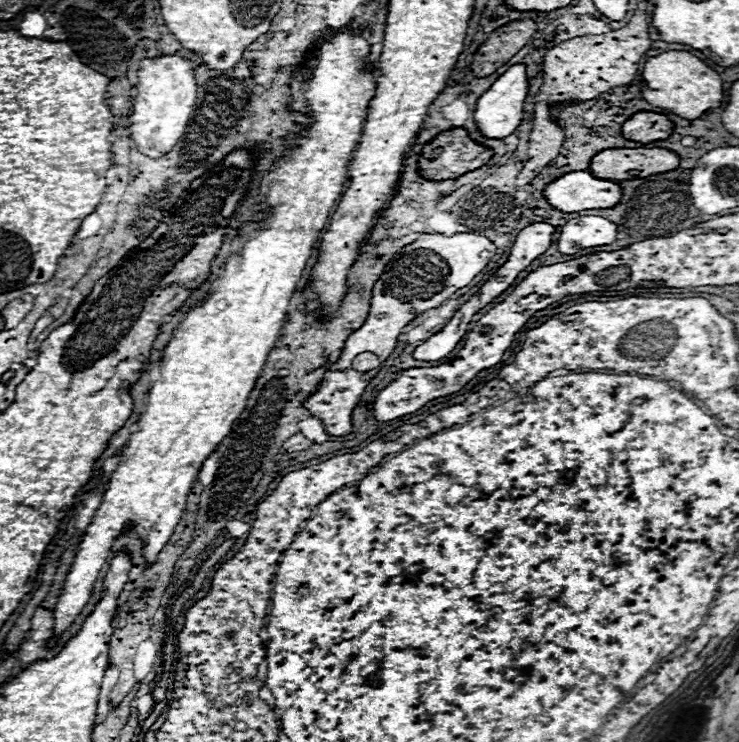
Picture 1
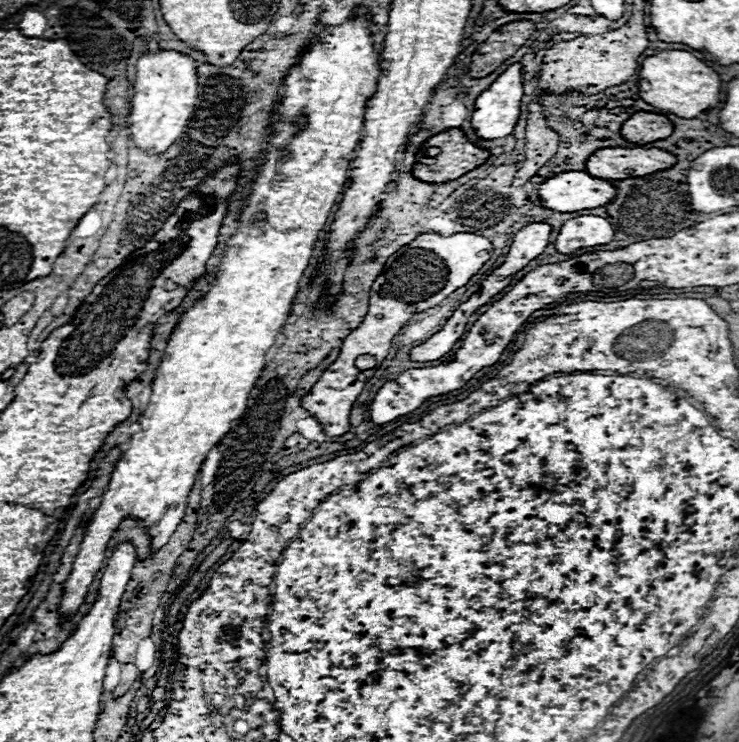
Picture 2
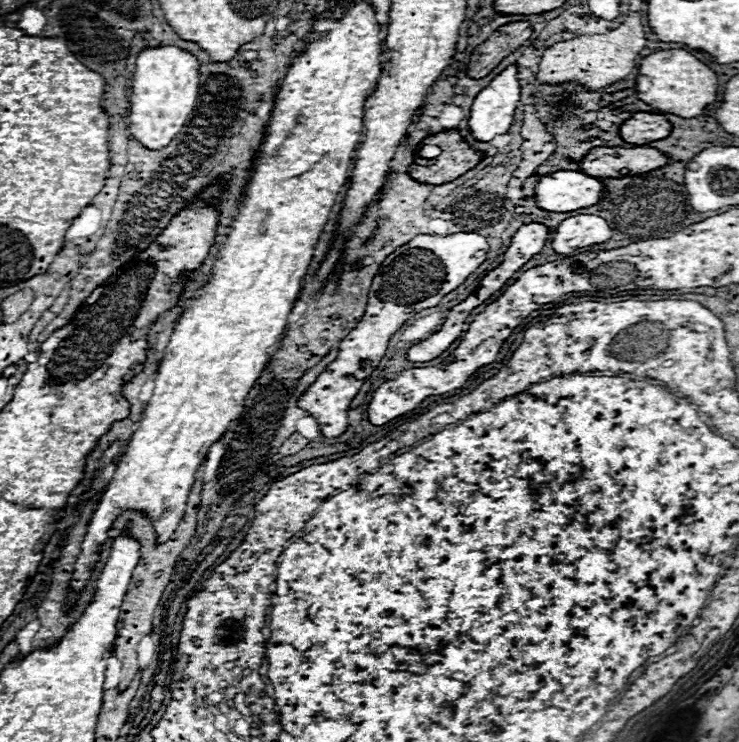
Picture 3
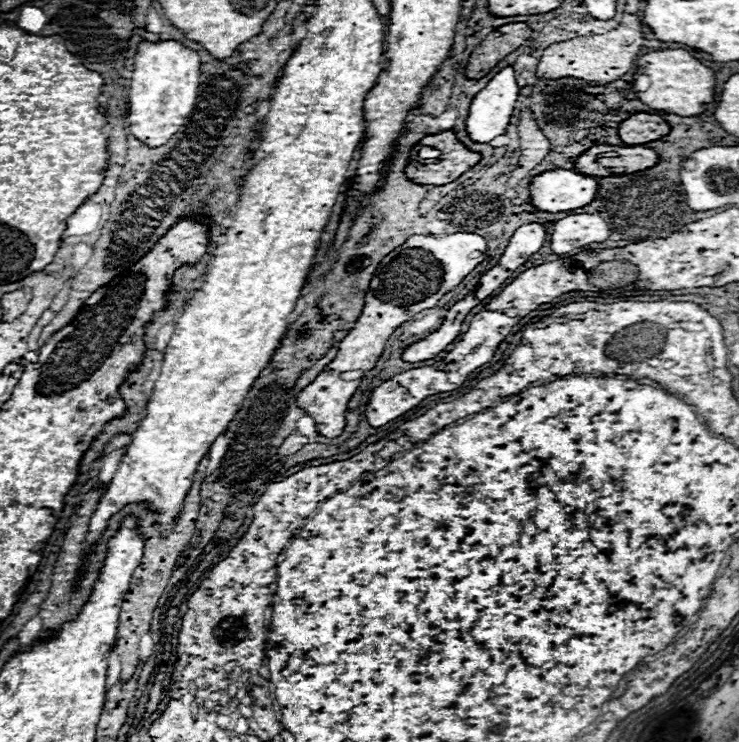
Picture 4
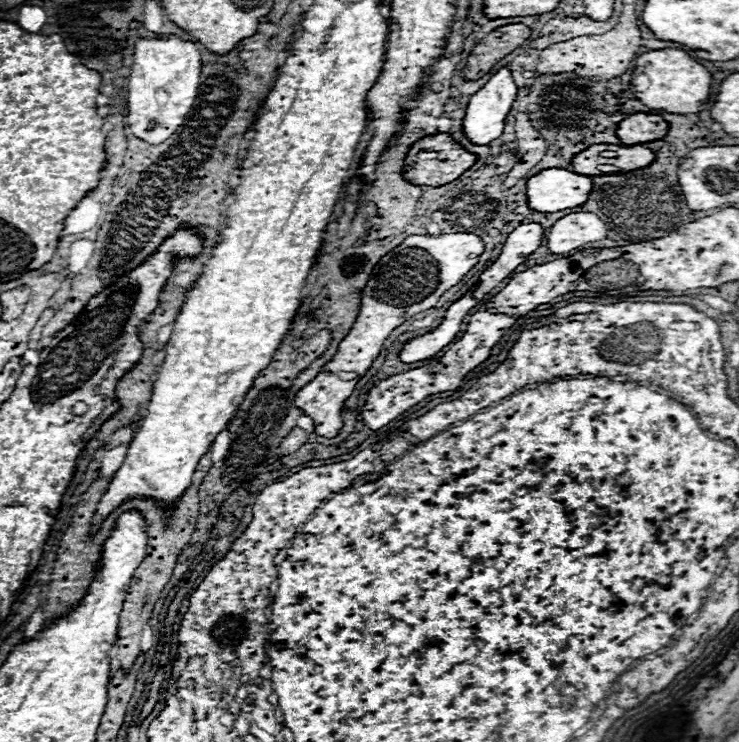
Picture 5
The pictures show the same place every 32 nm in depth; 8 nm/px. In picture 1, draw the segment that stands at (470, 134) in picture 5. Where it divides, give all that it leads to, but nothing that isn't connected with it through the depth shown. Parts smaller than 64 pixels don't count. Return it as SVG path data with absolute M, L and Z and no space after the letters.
M514 64L478 98L474 122L486 138L506 138L506 136L514 134L514 130L518 128L518 124L522 120L522 104L526 98L526 86L528 86L526 66Z

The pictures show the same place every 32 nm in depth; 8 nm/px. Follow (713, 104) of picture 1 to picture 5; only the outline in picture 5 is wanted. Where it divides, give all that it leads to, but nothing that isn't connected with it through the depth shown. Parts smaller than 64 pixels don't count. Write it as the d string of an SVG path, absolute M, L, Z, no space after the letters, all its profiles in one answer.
M664 48L664 50L650 50L636 58L636 66L632 76L646 74L650 80L650 86L644 92L636 92L636 98L654 110L674 112L674 114L696 114L702 110L702 104L710 98L710 86L712 76L710 72L692 60L684 50L678 48Z

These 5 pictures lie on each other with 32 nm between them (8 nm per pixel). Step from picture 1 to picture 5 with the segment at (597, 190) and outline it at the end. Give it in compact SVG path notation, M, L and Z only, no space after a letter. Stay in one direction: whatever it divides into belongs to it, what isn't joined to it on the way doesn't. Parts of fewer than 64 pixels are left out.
M548 168L528 178L526 200L536 212L558 212L580 206L592 190L590 176L564 168Z

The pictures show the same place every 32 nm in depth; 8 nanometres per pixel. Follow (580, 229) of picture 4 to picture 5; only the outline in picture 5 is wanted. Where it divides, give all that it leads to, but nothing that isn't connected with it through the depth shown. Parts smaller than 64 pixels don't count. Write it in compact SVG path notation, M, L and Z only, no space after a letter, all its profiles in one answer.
M574 212L556 220L546 236L548 250L552 254L564 254L580 248L588 242L606 238L604 222L592 212Z

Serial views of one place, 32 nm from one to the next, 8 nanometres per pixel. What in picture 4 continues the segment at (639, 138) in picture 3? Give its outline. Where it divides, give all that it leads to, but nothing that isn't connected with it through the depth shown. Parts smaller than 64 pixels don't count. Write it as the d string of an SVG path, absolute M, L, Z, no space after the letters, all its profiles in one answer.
M632 114L626 122L620 122L620 126L618 126L618 136L620 136L620 140L624 144L646 144L646 142L654 142L654 140L664 138L668 132L670 132L668 122L662 116L658 116L658 114Z

